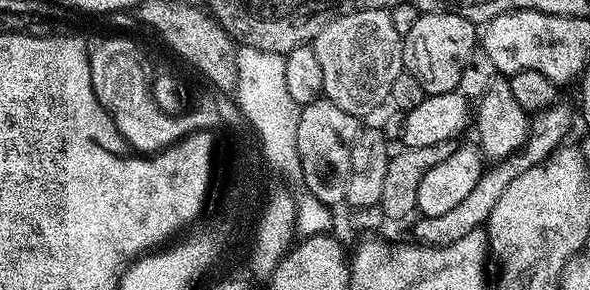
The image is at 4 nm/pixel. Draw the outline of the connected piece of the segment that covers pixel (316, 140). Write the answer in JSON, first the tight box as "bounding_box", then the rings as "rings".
{"bounding_box":[298,99,362,207],"rings":[[[321,99],[303,106],[298,119],[298,155],[302,185],[315,200],[329,207],[341,204],[346,195],[350,176],[350,151],[352,143],[362,128],[361,118],[342,111],[333,101]]]}

